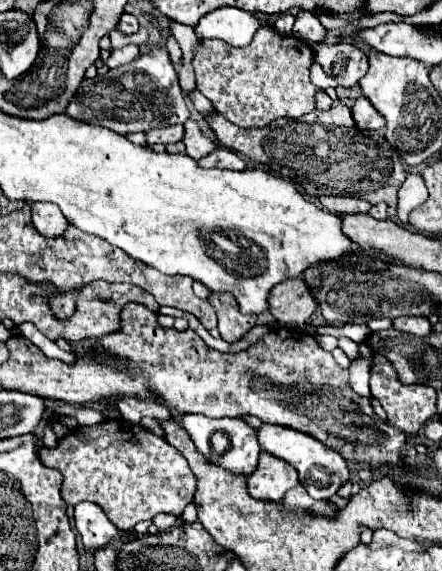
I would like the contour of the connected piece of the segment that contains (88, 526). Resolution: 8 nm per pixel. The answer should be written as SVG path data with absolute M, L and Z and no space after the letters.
M90 501L74 507L74 523L86 549L102 549L110 539L118 537L118 529L104 517L100 505L92 505Z

